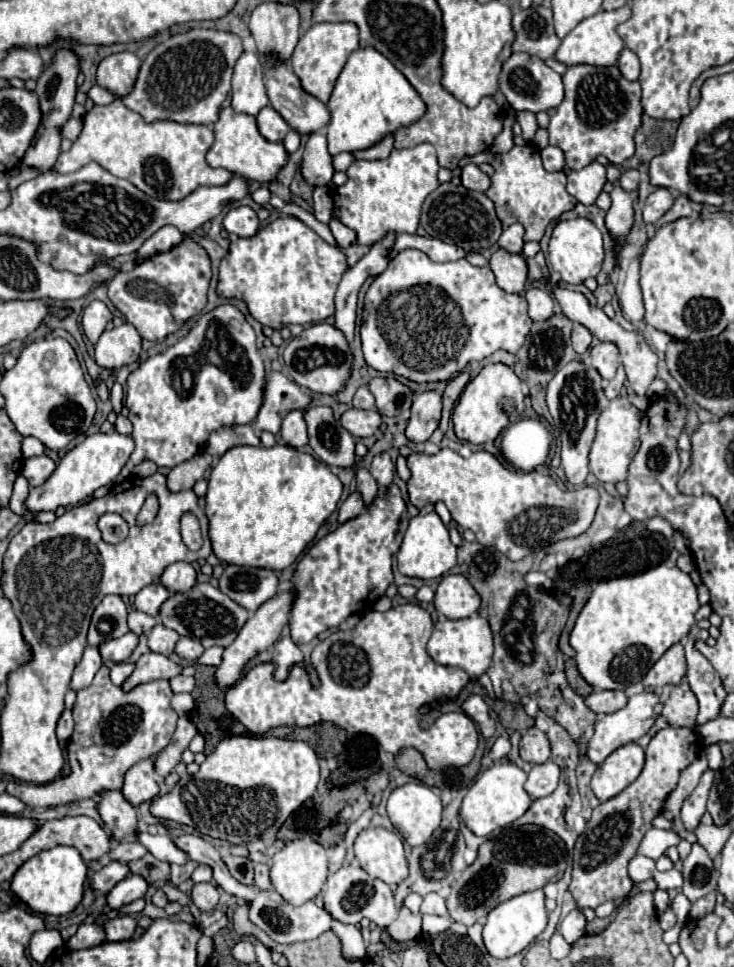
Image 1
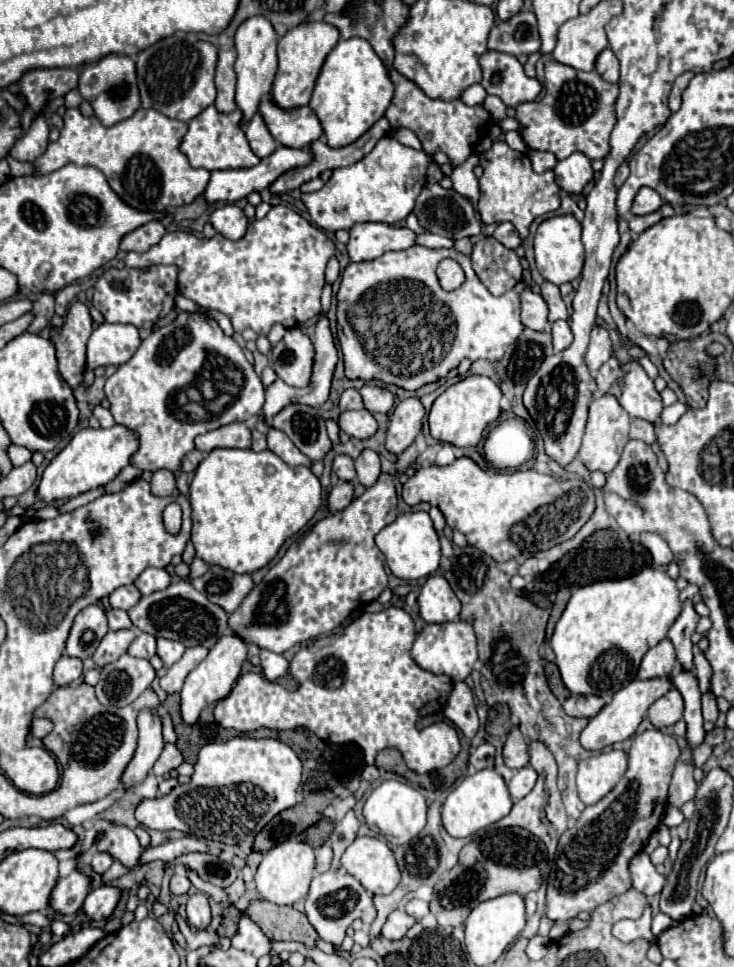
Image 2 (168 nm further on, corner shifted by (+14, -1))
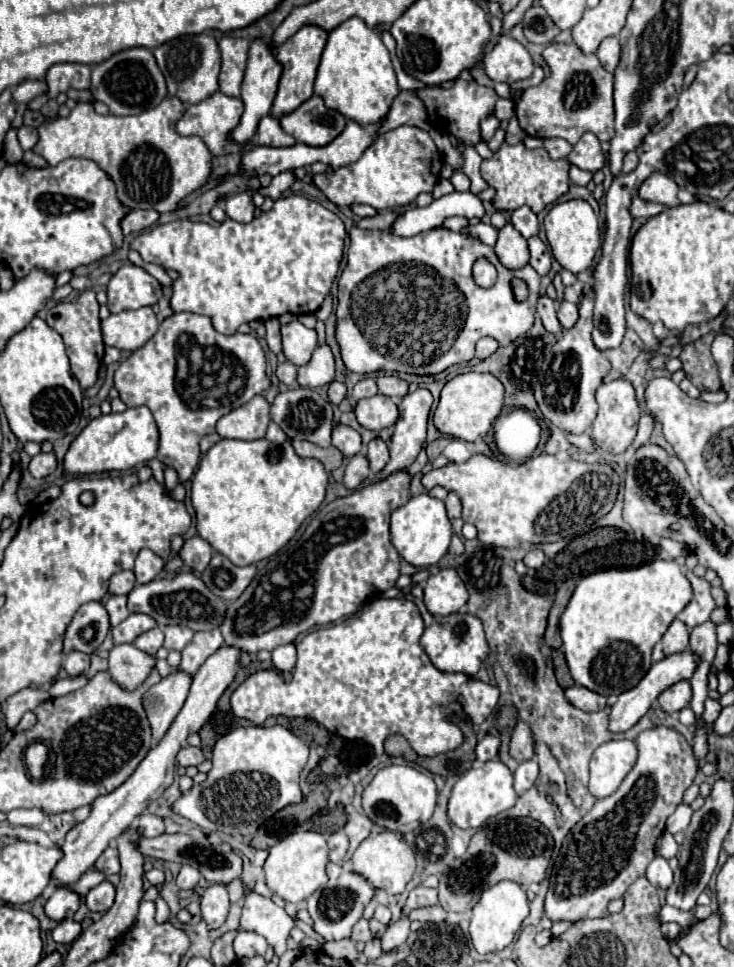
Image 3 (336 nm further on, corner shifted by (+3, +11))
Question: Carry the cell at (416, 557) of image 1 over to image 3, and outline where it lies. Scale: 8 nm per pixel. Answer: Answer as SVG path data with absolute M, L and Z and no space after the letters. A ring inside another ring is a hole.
M422 493L418 497L410 497L410 501L402 507L398 507L392 513L392 525L390 525L392 545L400 553L402 559L406 559L414 567L430 567L436 565L450 547L452 527L446 517L446 507L440 499L430 497L428 493Z

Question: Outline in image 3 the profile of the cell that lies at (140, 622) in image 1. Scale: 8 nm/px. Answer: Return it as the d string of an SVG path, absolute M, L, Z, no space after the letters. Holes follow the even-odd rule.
M110 595L108 597L106 609L108 609L108 615L110 615L110 623L112 625L118 625L120 621L124 621L130 615L126 603L128 603L128 597L124 597L124 595Z

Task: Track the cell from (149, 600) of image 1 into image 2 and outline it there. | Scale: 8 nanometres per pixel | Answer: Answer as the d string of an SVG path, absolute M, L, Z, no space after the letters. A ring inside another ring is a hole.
M123 585L123 587L117 587L111 595L109 595L109 605L113 609L131 609L137 601L141 599L141 593L137 591L135 585Z

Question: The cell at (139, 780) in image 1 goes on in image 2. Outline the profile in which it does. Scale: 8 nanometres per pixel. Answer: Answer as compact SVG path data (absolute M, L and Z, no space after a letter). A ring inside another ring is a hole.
M141 709L137 715L137 727L139 727L139 745L121 777L127 789L141 783L147 777L155 761L159 759L161 749L165 747L161 735L161 717L157 711Z

